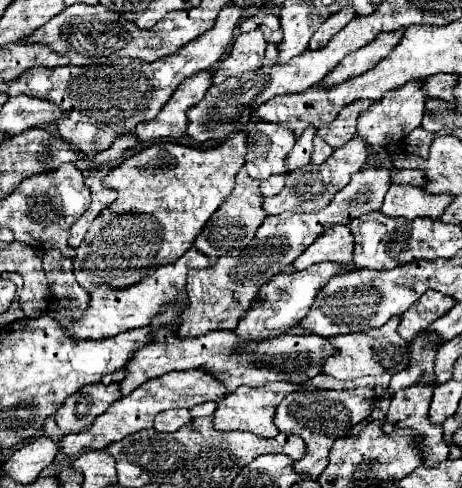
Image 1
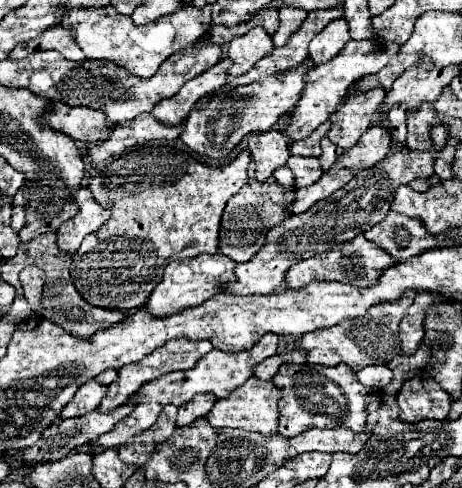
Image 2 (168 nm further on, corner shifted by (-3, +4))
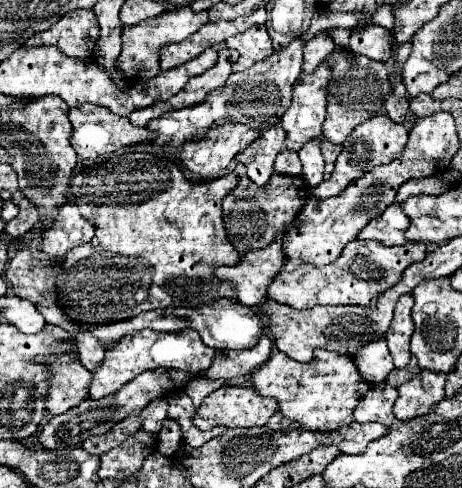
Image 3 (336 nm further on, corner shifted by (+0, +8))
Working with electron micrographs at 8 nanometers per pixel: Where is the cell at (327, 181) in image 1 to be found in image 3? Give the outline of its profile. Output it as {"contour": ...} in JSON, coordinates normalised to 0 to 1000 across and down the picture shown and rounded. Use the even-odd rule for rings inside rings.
{"contour":[[[810,238],[792,250],[784,250],[779,258],[766,262],[766,270],[740,295],[740,311],[727,328],[714,369],[697,369],[688,381],[680,381],[671,393],[671,406],[675,410],[706,410],[714,402],[736,398],[762,369],[788,361],[788,352],[797,352],[805,340],[848,332],[874,307],[879,287],[883,287],[883,266],[870,254],[848,250],[840,238]]]}

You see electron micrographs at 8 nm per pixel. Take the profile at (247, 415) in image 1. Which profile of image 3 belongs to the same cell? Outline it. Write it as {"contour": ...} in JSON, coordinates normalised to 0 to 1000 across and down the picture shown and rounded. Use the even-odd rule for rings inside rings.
{"contour":[[[481,791],[455,811],[442,816],[433,836],[420,844],[420,873],[433,881],[455,881],[463,873],[515,873],[515,877],[541,877],[541,873],[571,873],[593,848],[602,844],[602,820],[571,816],[554,803],[550,791]]]}

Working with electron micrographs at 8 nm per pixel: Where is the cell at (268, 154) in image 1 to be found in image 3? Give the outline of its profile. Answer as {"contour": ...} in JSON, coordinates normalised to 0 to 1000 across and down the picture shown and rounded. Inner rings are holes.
{"contour":[[[602,258],[576,262],[563,283],[554,283],[545,295],[537,295],[511,324],[537,344],[537,365],[554,381],[571,381],[580,365],[593,352],[593,328],[602,311],[610,307],[615,291],[615,266]]]}

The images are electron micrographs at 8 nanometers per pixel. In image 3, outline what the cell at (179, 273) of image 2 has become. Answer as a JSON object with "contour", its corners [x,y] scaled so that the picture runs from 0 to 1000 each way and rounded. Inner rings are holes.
{"contour":[[[602,484],[602,492],[589,496],[580,508],[532,520],[506,545],[463,549],[468,574],[489,578],[511,598],[524,623],[563,623],[576,611],[576,594],[615,537],[615,520],[606,516],[606,492],[610,484]]]}

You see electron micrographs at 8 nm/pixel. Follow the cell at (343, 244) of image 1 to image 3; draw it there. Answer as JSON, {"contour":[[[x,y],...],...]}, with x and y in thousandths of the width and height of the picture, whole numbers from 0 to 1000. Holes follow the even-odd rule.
{"contour":[[[762,492],[745,504],[745,516],[723,541],[684,549],[680,541],[649,541],[632,557],[606,557],[580,586],[580,607],[606,623],[623,623],[641,635],[671,635],[680,627],[710,623],[779,623],[797,627],[814,619],[814,607],[866,574],[866,557],[892,537],[909,537],[922,525],[922,500],[883,496],[874,504],[831,504],[814,492]]]}

